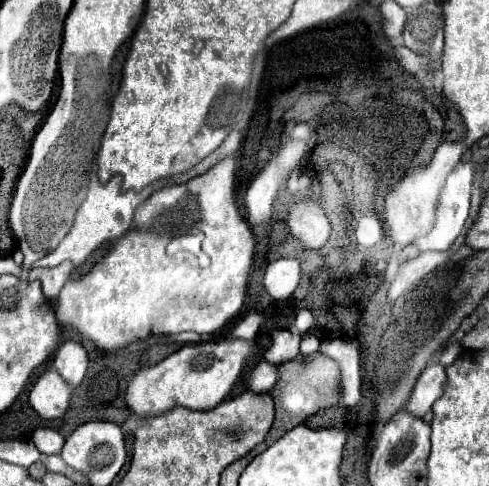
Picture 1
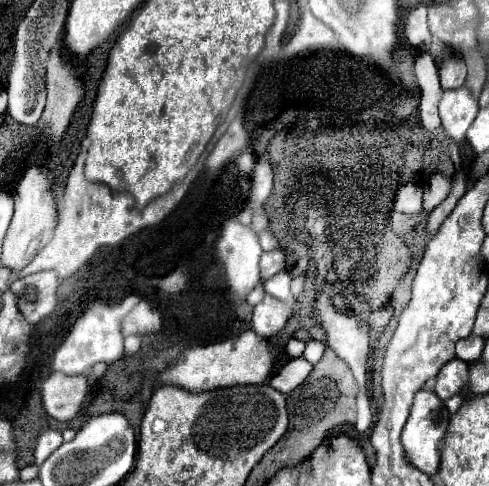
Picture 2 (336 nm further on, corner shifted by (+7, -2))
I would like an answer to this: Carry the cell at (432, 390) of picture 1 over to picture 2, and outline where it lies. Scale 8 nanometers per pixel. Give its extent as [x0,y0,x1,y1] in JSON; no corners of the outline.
[434,358,468,400]

